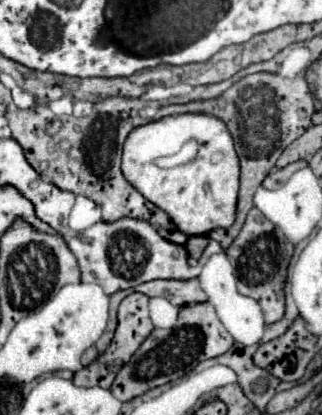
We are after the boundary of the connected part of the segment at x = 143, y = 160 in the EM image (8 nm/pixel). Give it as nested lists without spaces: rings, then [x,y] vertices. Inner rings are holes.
[[[188,112],[136,126],[124,142],[122,172],[146,200],[164,210],[176,228],[188,236],[208,234],[214,228],[228,228],[234,224],[240,162],[226,124],[212,114]],[[188,138],[196,138],[200,144],[194,162],[172,170],[160,170],[154,166],[156,158],[178,152]]]

